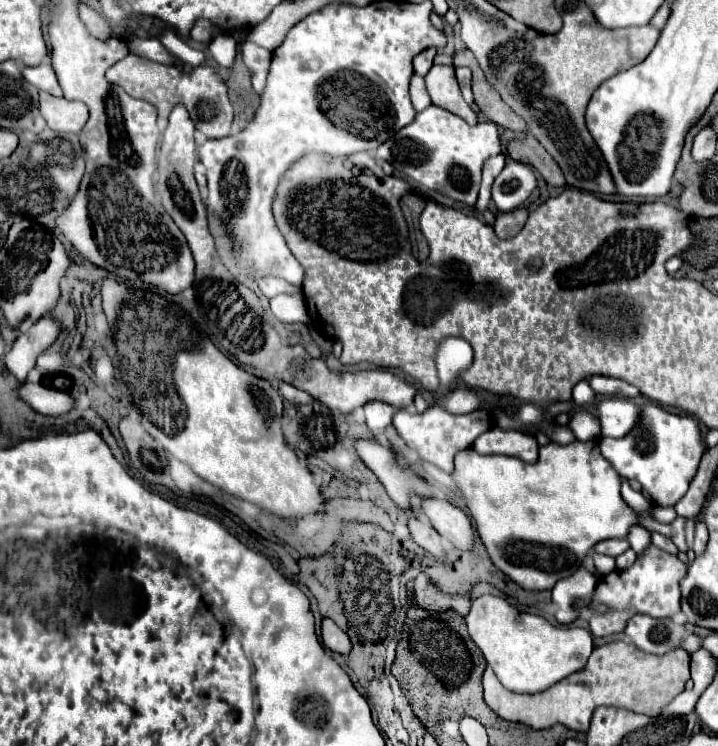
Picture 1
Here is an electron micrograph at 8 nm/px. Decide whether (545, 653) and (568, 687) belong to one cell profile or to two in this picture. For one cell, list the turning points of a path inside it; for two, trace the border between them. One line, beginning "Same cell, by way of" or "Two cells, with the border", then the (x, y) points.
Two cells, with the border (539, 693), (544, 692), (547, 688), (551, 688), (551, 686), (560, 682), (563, 678), (567, 678), (567, 676), (575, 672), (580, 672), (587, 665)

